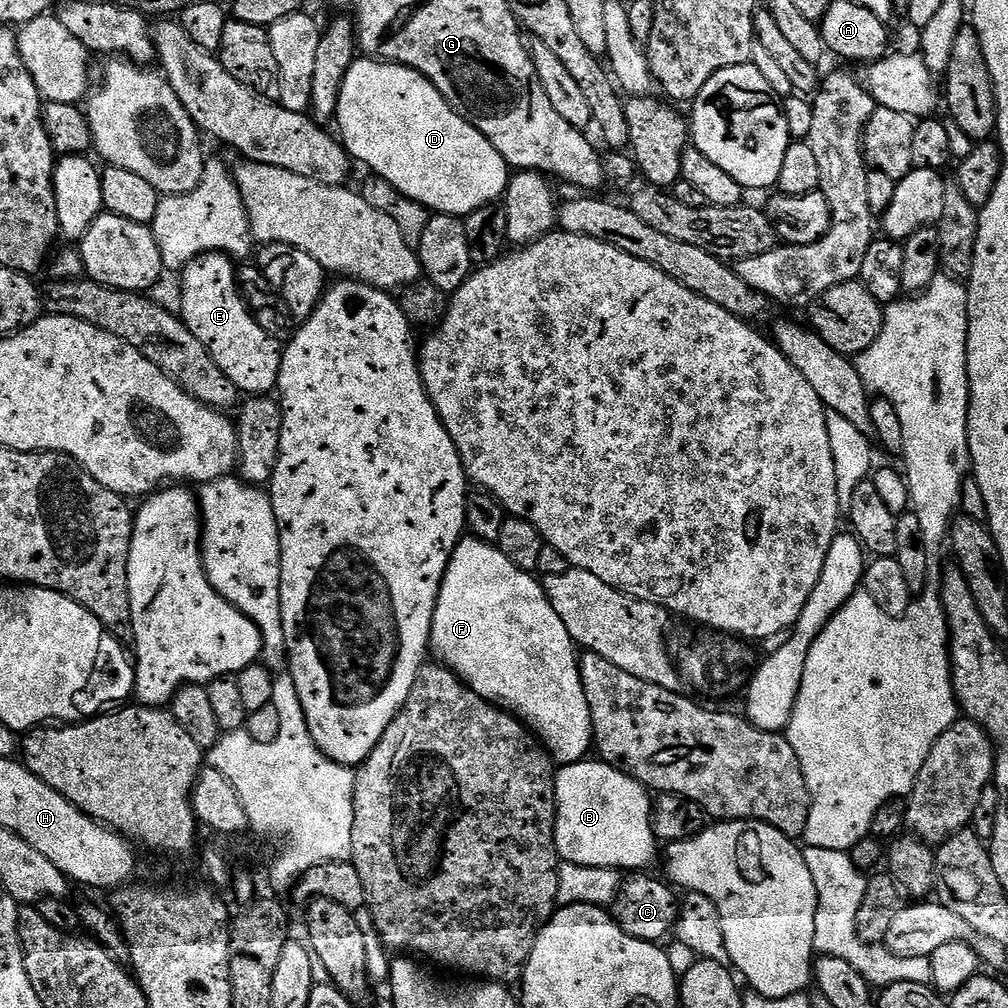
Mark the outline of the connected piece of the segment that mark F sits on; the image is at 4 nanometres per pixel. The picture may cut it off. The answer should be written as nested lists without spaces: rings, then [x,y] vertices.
[[[464,538],[457,544],[438,594],[438,602],[434,610],[434,622],[432,623],[430,648],[434,656],[436,652],[435,659],[445,668],[449,668],[467,688],[474,690],[474,694],[478,694],[484,700],[491,700],[497,708],[512,713],[521,723],[527,724],[531,731],[544,743],[549,755],[557,765],[577,764],[589,755],[594,744],[592,738],[593,720],[590,718],[586,694],[582,690],[578,649],[573,644],[566,626],[562,626],[562,618],[558,618],[558,614],[554,614],[554,606],[550,606],[550,602],[546,598],[543,583],[533,573],[523,572],[518,566],[514,566],[514,562],[510,562],[510,558],[506,558],[506,554],[502,554],[502,550],[497,545],[487,544],[475,538]]]

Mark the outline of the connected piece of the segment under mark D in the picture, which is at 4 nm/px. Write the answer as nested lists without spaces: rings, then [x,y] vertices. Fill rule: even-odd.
[[[356,58],[342,82],[334,124],[340,127],[339,139],[353,161],[361,160],[369,173],[386,178],[390,186],[402,190],[402,194],[421,204],[429,213],[463,218],[482,206],[497,203],[508,189],[510,169],[502,154],[446,103],[421,72],[405,64]]]

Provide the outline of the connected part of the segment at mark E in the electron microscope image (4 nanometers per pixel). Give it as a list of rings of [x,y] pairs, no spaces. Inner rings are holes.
[[[207,252],[194,258],[179,273],[180,308],[178,315],[184,325],[206,346],[218,362],[222,374],[249,397],[267,396],[276,388],[280,377],[281,341],[274,339],[252,317],[244,304],[238,283],[238,268],[233,257],[222,252]]]

